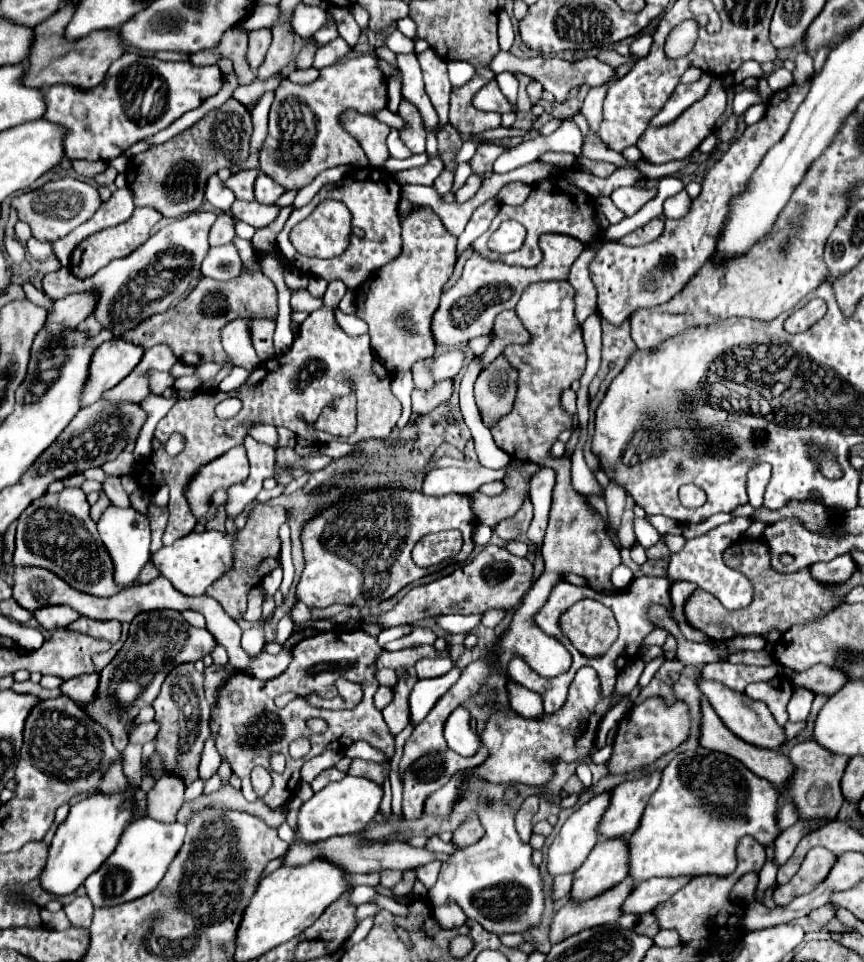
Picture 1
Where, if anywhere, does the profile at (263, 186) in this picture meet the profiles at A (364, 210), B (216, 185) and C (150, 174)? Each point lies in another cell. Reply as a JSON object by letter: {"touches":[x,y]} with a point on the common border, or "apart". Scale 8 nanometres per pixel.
{"A":"apart","B":"apart","C":"apart"}

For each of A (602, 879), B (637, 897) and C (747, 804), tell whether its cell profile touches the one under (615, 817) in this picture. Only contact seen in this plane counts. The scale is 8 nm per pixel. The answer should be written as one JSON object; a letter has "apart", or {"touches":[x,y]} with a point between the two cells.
{"A":{"touches":[613,837]},"B":"apart","C":{"touches":[646,804]}}

